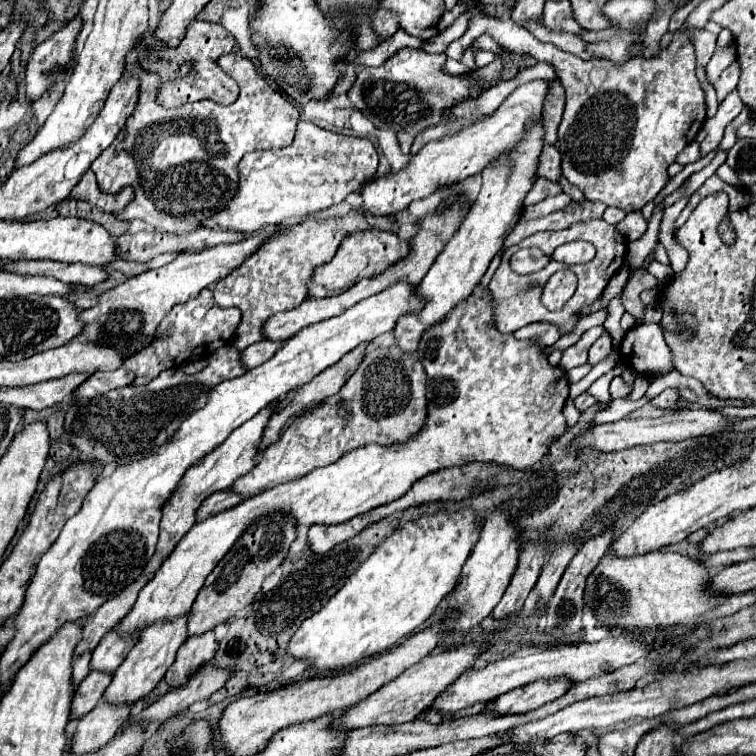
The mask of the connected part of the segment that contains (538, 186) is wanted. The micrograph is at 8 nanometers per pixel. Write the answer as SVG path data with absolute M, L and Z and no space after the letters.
M539 179L539 181L533 185L533 189L527 193L527 199L523 201L523 205L527 207L527 205L531 205L531 203L543 201L547 195L559 195L561 191L563 191L563 189L561 189L559 185L547 181L547 179Z

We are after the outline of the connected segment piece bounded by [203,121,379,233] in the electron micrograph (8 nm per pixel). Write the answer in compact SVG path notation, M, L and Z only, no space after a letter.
M299 121L295 141L285 149L253 151L239 163L239 191L231 203L203 221L203 227L219 225L239 233L255 233L281 223L297 223L311 213L341 203L349 193L373 179L379 165L379 153L369 139L345 137L325 131L313 123Z

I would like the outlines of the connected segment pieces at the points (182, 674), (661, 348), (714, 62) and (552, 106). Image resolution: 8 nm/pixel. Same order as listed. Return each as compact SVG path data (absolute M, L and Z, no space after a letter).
M207 631L205 635L187 639L175 657L175 663L165 673L165 681L169 687L183 687L187 685L187 679L203 667L203 663L211 661L217 651L217 641L213 637L213 631Z
M657 323L639 325L639 331L627 331L621 343L621 359L639 375L671 371L673 351L667 347Z
M723 49L723 51L715 51L715 55L711 57L711 61L707 63L707 77L709 77L709 81L711 83L717 83L717 79L719 79L719 75L721 75L721 71L725 69L725 67L729 67L731 65L731 61L735 59L735 53L733 53L733 49Z
M558 78L551 81L551 89L549 89L549 101L545 105L545 143L555 145L558 139L557 131L561 122L565 106L565 90Z

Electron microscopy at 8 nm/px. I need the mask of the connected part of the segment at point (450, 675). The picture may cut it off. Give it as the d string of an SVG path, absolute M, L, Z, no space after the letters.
M469 643L469 645L459 645L455 649L449 649L443 653L433 653L429 657L425 657L421 663L409 667L397 679L385 683L379 691L371 693L361 703L357 703L357 705L349 707L347 711L343 711L341 715L337 715L331 721L331 729L337 733L345 733L345 731L369 727L369 725L399 725L399 723L417 719L423 713L423 709L427 709L433 703L433 699L449 683L453 683L465 669L469 669L473 665L473 661L477 659L477 653L483 647L485 647L483 643Z

